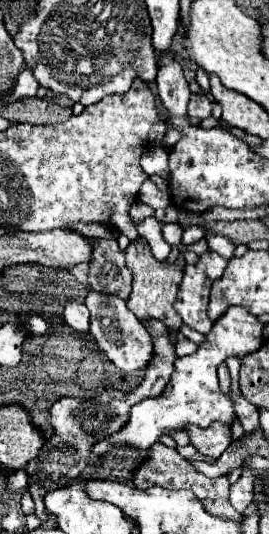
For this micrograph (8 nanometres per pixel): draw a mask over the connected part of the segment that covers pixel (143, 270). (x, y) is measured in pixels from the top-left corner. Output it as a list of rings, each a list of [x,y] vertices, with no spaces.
[[[136,238],[130,242],[130,246],[126,248],[126,266],[132,270],[134,274],[134,282],[132,282],[132,294],[128,298],[128,306],[130,310],[138,316],[140,322],[148,320],[148,318],[156,318],[162,320],[168,330],[176,332],[182,324],[182,320],[178,318],[178,312],[174,310],[174,298],[176,298],[176,290],[178,284],[182,282],[182,274],[184,274],[184,266],[178,266],[178,262],[168,264],[166,260],[156,260],[148,242],[144,238]]]

